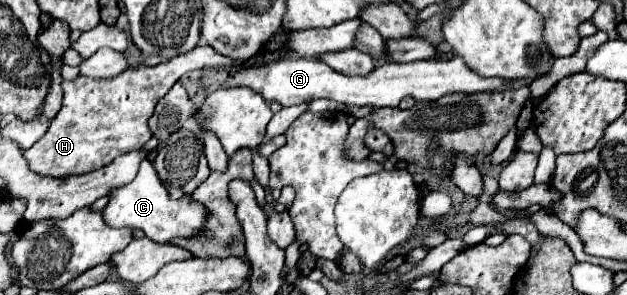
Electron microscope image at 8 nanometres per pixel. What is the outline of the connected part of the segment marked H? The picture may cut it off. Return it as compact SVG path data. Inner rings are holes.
M197 45L187 55L177 55L155 67L129 67L113 79L91 79L81 75L73 81L63 81L65 95L61 111L51 121L47 133L25 151L29 167L39 175L51 177L83 175L105 167L121 153L139 149L151 139L147 121L153 115L157 101L181 75L197 69L221 69L229 65L233 65L233 59L219 55L213 47Z

